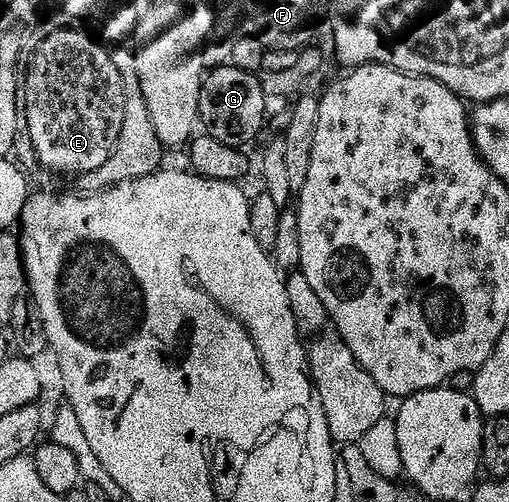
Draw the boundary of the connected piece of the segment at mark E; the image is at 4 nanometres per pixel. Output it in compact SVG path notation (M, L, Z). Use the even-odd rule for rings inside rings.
M60 29L57 33L52 33L36 49L36 54L32 57L32 62L28 65L28 74L22 77L22 119L28 124L30 139L34 143L36 160L41 166L45 165L52 173L70 173L72 177L85 173L86 171L97 170L105 165L110 159L114 147L117 145L118 137L121 135L122 123L125 122L125 85L122 83L122 73L118 71L117 64L114 63L111 52L104 49L98 42L90 36L72 29Z

